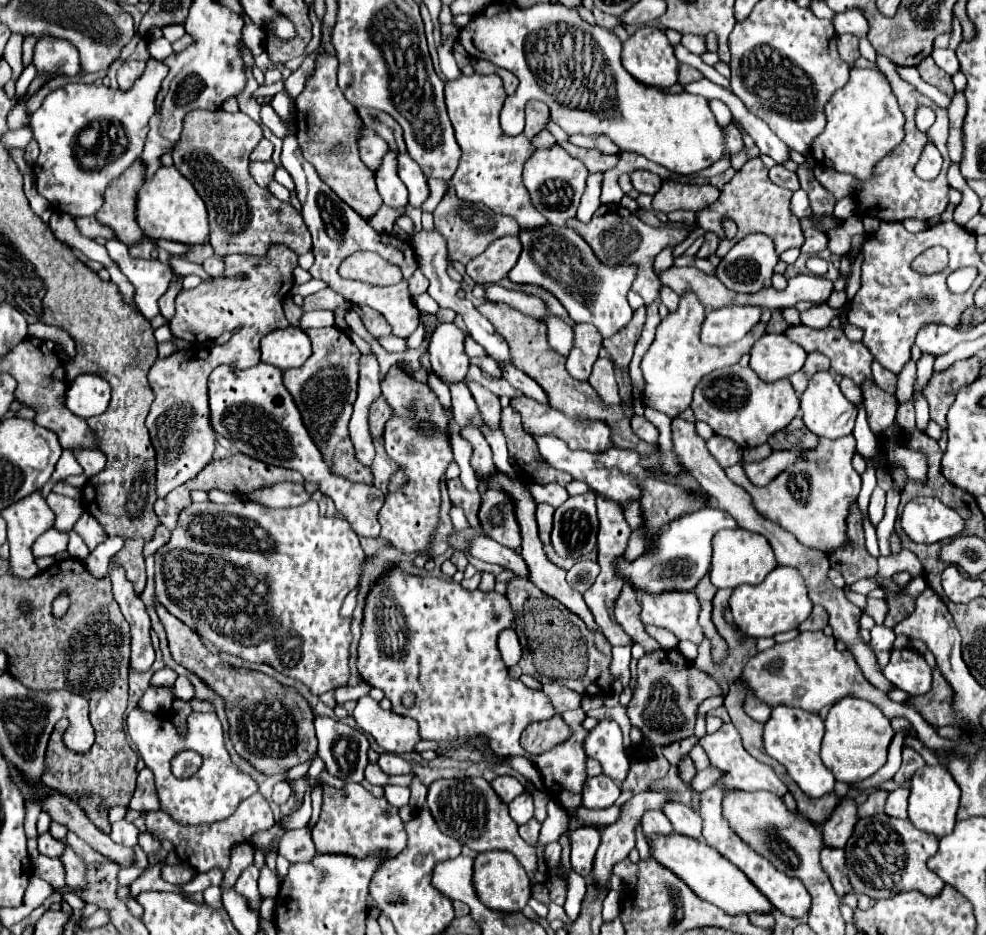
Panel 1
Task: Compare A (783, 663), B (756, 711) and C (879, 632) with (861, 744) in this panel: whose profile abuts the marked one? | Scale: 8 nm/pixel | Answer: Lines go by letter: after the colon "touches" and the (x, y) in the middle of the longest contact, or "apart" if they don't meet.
A: touches (868, 701)
B: apart
C: apart

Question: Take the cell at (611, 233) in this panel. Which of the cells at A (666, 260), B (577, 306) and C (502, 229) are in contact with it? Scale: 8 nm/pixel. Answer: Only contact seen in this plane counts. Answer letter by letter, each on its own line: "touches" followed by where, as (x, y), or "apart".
A: touches (656, 256)
B: touches (598, 259)
C: apart

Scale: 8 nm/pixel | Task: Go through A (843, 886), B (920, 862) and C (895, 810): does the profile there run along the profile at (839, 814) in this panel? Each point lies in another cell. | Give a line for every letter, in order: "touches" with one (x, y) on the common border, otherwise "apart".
A: touches (834, 846)
B: touches (851, 834)
C: apart

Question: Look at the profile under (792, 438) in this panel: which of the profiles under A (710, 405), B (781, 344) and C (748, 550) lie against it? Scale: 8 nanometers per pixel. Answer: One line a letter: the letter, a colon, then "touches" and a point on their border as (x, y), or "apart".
A: touches (781, 429)
B: apart
C: apart

